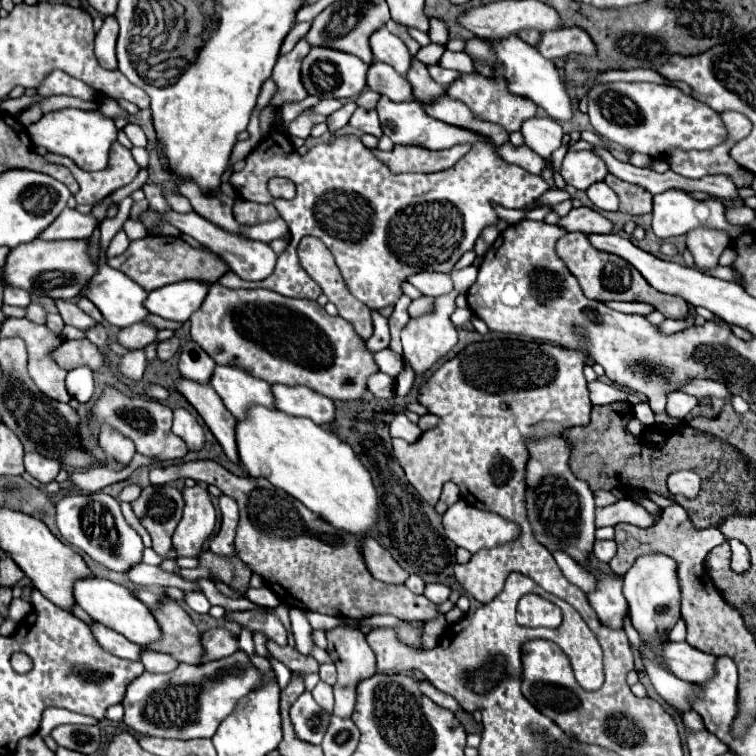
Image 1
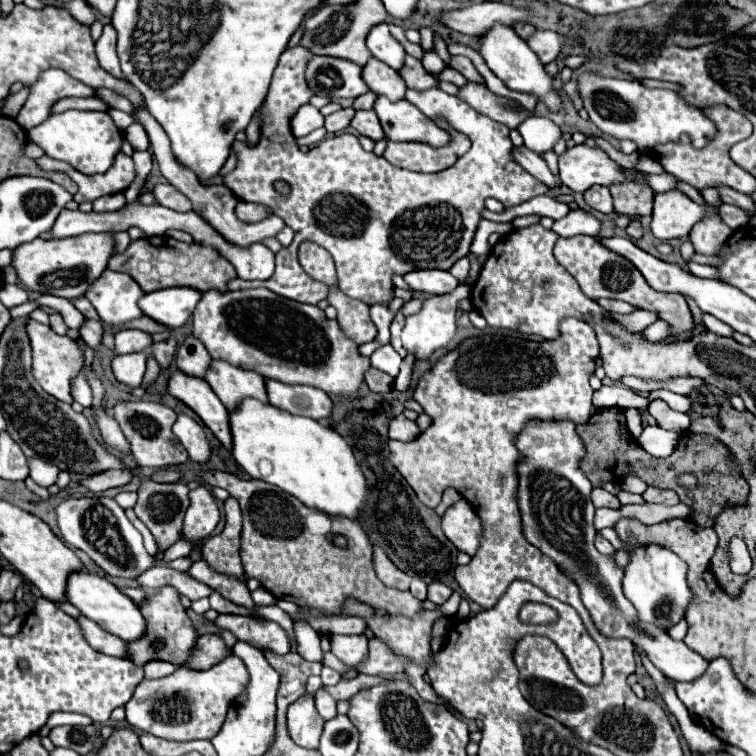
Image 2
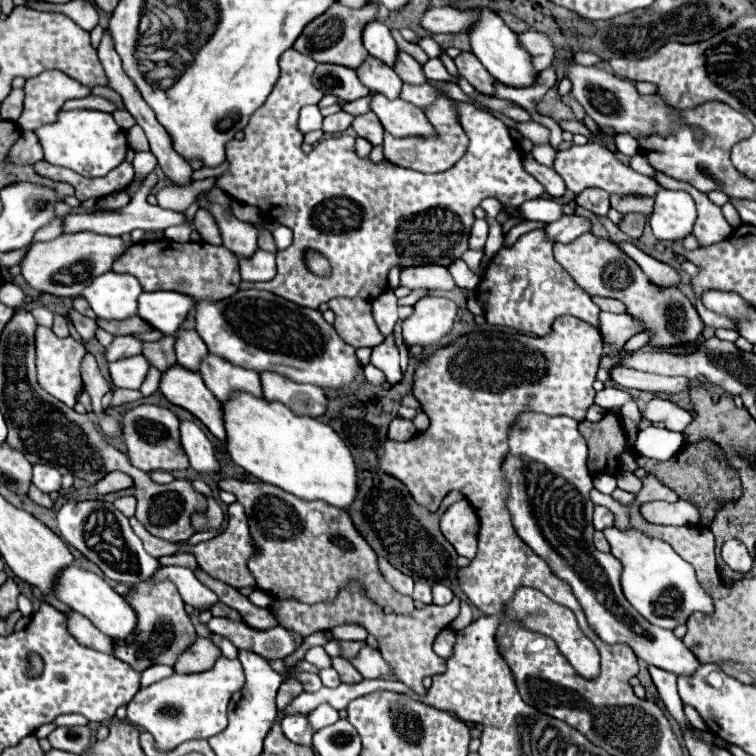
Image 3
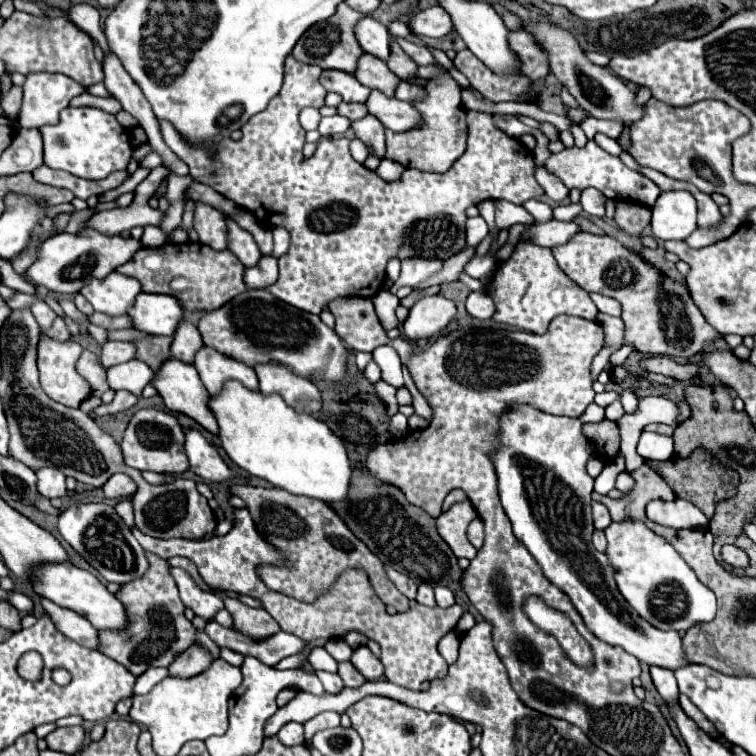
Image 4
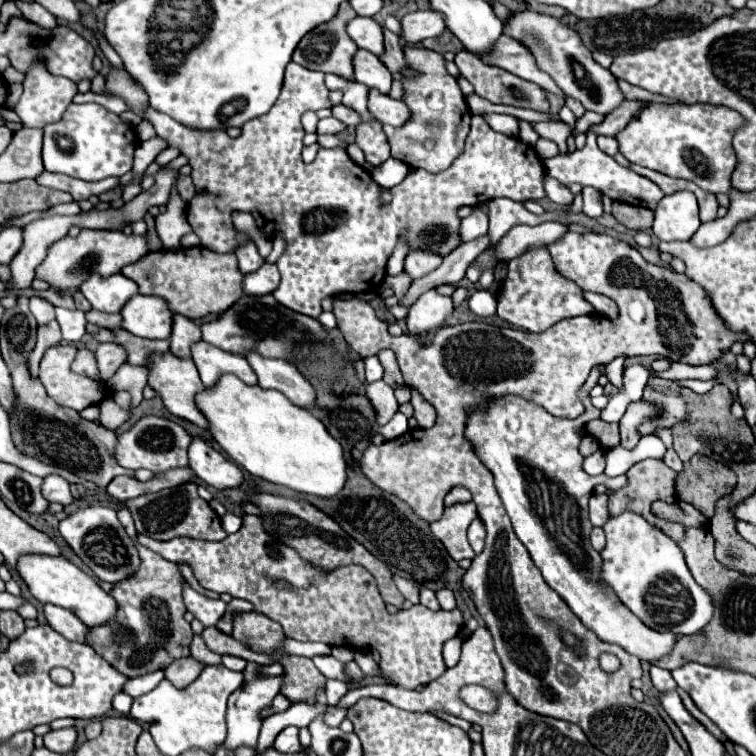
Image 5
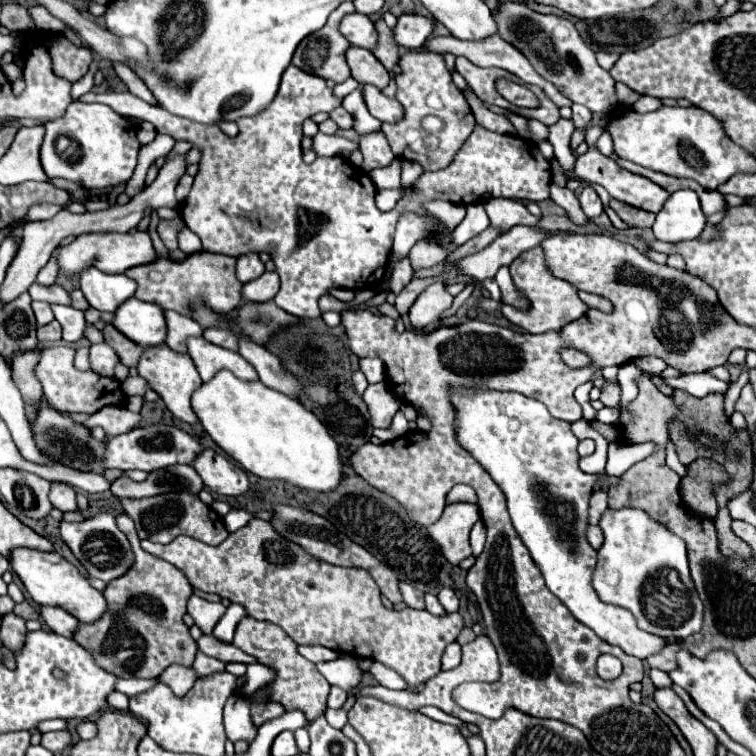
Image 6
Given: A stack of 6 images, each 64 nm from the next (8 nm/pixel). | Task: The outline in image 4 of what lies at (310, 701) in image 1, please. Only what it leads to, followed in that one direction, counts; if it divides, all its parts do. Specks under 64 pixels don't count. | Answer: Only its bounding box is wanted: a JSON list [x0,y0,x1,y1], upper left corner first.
[278,722,304,746]

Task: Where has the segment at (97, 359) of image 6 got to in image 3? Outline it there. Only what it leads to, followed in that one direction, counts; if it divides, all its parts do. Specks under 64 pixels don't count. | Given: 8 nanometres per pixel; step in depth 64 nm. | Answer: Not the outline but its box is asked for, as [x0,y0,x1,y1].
[106,336,142,362]

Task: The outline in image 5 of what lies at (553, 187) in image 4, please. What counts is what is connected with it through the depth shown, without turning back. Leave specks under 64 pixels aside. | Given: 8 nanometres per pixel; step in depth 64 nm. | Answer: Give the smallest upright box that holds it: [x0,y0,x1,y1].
[544,176,574,206]

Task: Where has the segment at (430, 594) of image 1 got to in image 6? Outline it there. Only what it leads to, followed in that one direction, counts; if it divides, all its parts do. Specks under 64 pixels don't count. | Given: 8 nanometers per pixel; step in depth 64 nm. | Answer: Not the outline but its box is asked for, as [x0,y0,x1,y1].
[438,588,460,612]

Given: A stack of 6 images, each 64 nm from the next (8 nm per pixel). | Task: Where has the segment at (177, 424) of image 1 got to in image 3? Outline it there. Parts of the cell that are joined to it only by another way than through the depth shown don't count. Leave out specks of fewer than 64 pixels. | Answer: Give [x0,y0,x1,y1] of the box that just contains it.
[180,422,220,474]

